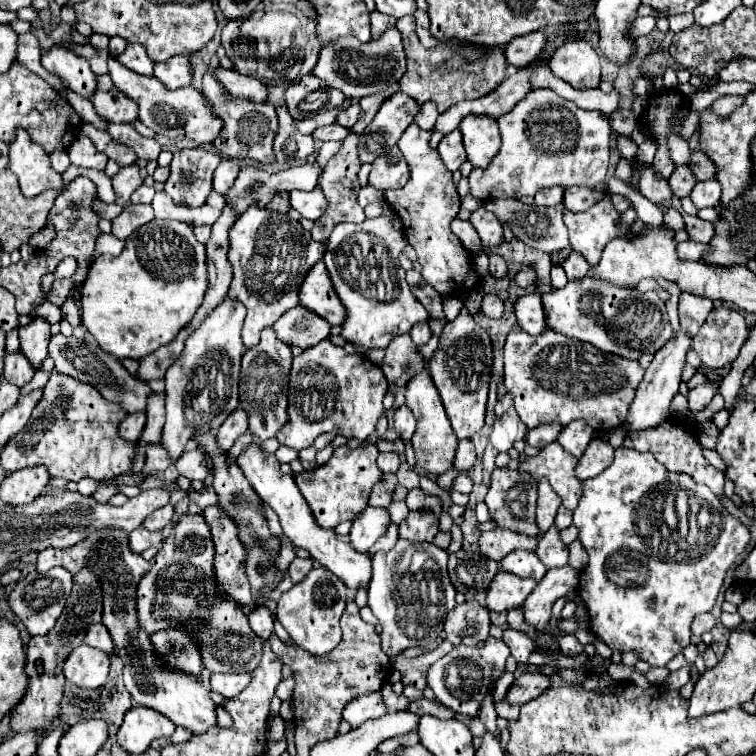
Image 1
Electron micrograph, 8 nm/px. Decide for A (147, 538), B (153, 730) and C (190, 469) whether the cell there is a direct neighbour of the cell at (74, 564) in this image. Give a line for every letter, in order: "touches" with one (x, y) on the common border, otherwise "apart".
A: touches (131, 546)
B: touches (160, 713)
C: apart

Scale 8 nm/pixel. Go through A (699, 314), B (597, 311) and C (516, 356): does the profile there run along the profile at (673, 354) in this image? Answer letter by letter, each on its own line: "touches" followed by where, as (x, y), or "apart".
A: touches (686, 333)
B: touches (665, 344)
C: touches (634, 395)

